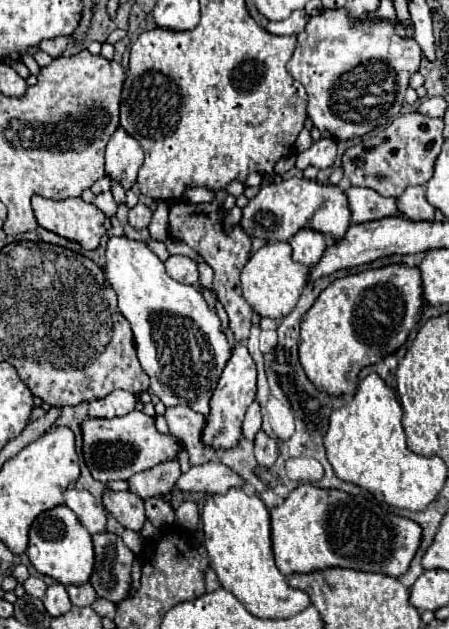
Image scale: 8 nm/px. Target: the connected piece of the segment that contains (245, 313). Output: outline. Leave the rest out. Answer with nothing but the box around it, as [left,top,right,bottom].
[169,190,251,340]

